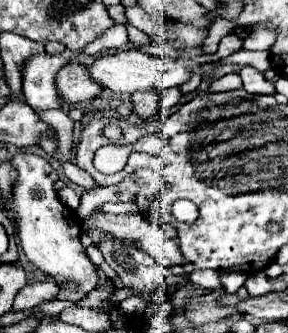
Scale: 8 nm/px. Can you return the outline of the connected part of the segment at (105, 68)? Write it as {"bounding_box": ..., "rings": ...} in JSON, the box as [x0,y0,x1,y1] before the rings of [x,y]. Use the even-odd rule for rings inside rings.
{"bounding_box":[86,50,192,92],"rings":[[[118,50],[112,56],[100,56],[96,58],[94,64],[86,66],[88,74],[102,84],[102,88],[108,88],[112,92],[136,92],[136,90],[146,90],[146,88],[158,88],[166,90],[172,86],[184,84],[192,72],[178,60],[178,58],[158,58],[158,56],[148,56],[140,50]]]}

